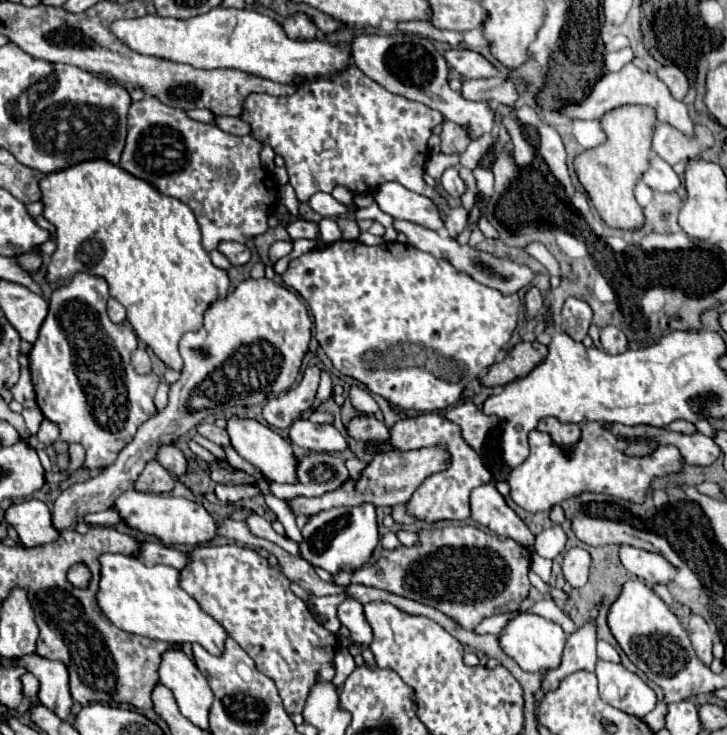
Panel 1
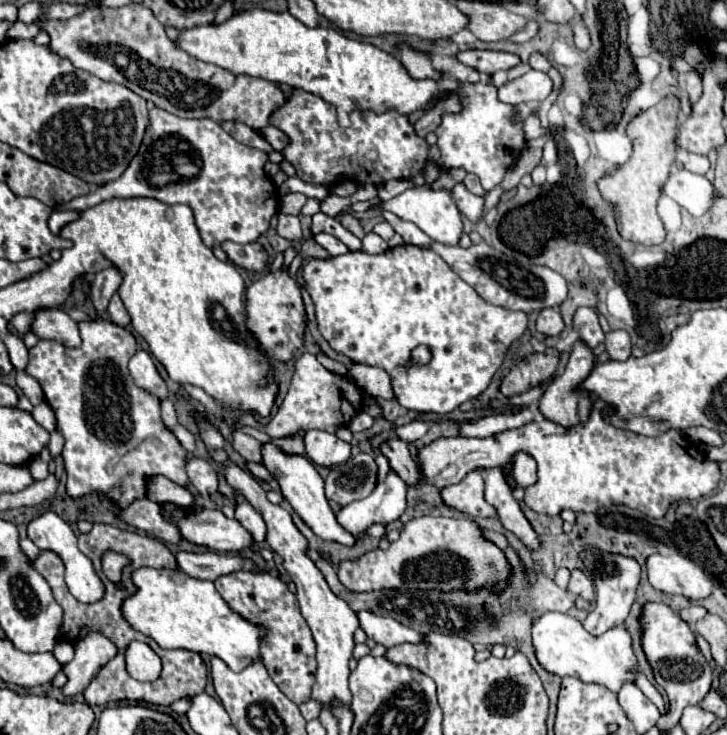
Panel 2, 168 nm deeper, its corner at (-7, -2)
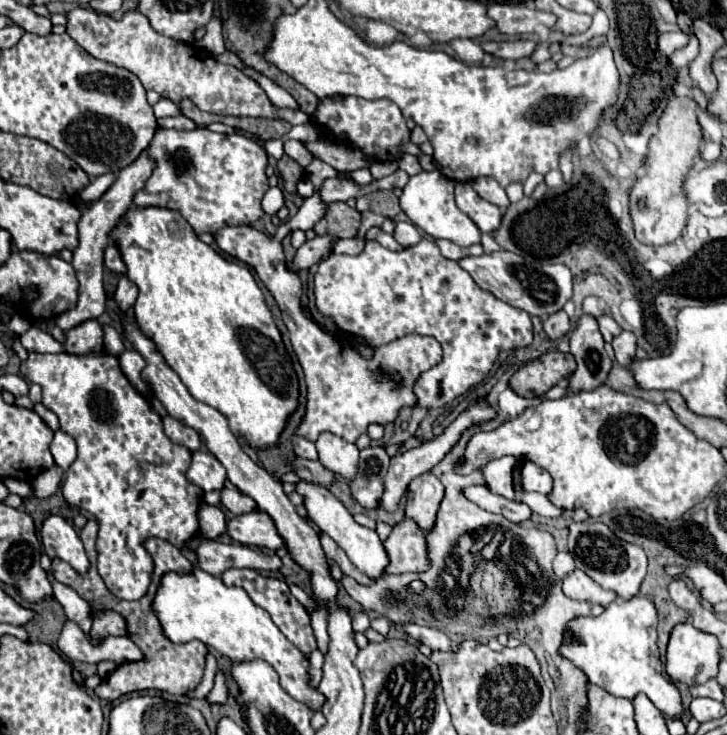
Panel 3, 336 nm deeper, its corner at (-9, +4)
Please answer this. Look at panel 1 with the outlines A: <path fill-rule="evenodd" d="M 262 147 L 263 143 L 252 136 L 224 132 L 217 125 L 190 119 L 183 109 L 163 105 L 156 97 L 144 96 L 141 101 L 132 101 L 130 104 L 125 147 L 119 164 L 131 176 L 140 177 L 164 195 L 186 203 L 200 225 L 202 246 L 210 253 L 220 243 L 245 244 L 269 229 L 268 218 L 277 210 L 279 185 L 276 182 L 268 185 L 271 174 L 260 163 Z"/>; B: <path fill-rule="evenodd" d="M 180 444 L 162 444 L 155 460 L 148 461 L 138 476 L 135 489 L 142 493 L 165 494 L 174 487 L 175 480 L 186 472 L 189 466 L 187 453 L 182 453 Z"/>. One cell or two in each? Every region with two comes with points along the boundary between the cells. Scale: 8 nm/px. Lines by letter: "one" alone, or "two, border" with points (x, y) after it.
A: one
B: two, border (155, 460), (166, 468), (176, 478)

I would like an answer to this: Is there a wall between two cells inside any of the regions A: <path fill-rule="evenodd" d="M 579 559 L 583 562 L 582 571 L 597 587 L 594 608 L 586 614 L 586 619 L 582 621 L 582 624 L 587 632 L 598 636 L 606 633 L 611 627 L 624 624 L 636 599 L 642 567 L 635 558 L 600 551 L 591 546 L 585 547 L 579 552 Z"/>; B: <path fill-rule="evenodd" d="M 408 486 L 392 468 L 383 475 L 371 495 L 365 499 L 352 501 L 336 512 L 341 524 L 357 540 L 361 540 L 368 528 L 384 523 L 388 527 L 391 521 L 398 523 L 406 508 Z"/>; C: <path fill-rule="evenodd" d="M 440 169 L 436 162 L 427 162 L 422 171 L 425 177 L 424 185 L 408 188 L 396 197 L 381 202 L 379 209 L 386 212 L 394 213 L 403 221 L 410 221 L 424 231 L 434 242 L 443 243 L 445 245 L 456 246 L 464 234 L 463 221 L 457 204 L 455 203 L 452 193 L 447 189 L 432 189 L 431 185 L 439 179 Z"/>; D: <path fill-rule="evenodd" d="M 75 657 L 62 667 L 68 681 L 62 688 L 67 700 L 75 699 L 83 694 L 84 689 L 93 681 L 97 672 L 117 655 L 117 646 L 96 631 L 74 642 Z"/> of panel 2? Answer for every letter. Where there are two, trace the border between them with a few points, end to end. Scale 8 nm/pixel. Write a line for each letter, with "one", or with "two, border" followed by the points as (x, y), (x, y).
A: one
B: one
C: one
D: one

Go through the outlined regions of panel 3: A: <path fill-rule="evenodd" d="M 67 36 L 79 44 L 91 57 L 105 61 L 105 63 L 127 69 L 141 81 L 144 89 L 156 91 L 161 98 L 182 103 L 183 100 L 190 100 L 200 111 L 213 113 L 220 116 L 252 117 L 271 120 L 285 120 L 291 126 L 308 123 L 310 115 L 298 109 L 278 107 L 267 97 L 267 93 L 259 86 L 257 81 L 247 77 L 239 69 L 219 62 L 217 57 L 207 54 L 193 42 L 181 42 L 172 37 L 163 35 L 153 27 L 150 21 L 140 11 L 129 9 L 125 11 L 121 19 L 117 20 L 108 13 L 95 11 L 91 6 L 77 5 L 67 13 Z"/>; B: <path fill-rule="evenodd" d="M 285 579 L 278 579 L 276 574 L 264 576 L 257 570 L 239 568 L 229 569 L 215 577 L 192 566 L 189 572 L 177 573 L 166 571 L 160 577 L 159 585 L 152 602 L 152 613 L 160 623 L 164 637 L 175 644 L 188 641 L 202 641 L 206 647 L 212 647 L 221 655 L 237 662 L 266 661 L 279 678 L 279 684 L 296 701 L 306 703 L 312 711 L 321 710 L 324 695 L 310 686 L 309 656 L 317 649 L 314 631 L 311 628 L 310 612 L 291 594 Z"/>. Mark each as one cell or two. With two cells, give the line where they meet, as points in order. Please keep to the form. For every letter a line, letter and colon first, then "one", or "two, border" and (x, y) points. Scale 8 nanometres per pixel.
A: one
B: two, border (220, 577), (228, 585), (241, 587), (270, 616), (284, 636), (307, 659)

